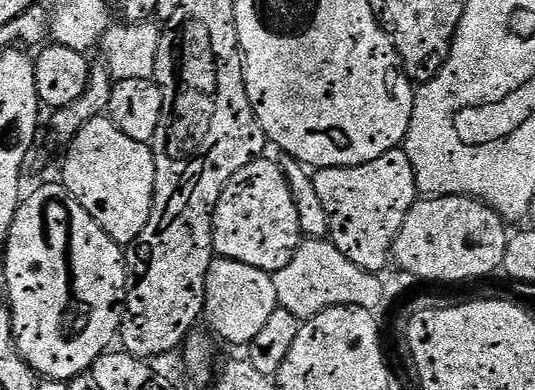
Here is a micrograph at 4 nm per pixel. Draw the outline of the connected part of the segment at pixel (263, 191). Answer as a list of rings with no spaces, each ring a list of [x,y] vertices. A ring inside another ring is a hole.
[[[267,159],[249,162],[249,166],[233,174],[215,207],[213,230],[216,257],[245,262],[245,266],[257,266],[274,274],[289,266],[289,258],[293,258],[293,254],[299,249],[303,231],[289,182],[283,173],[283,165],[276,161],[274,164]],[[235,204],[239,204],[239,208],[235,208]],[[235,212],[243,212],[243,216],[235,216]],[[231,232],[243,232],[243,240],[255,240],[255,236],[263,236],[263,232],[275,232],[275,244],[267,244],[267,252],[263,252],[263,244],[259,244],[259,248],[255,248],[255,244],[243,244],[247,252],[235,252],[235,244],[231,244]]]

